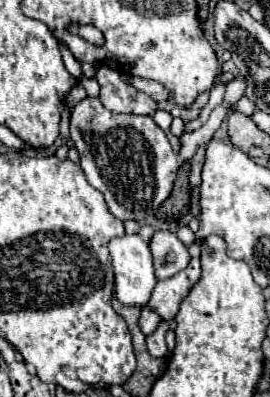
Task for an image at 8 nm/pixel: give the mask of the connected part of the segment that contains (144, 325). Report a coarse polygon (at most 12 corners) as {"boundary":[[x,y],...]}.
{"boundary":[[142,308],[140,328],[146,336],[156,330],[160,316]]}

